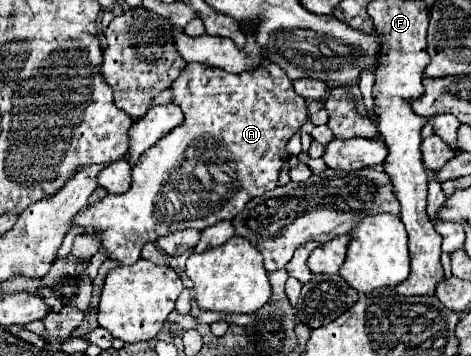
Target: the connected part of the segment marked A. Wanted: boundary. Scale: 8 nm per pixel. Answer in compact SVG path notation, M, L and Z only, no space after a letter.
M189 63L171 85L171 91L175 95L173 103L183 107L183 125L143 153L133 167L133 185L127 193L107 195L77 215L75 225L85 227L87 235L93 235L93 229L101 237L101 247L109 251L109 257L125 265L141 259L145 243L155 243L157 237L175 231L191 227L203 231L223 219L233 219L253 197L275 189L277 177L287 161L285 145L307 121L307 101L293 91L289 77L275 63L265 63L253 75L231 75L203 63Z

